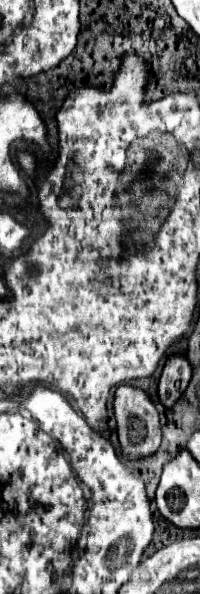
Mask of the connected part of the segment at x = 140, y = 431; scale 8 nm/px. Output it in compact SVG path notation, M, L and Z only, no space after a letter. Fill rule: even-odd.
M118 386L114 392L114 420L116 420L116 432L118 432L118 440L122 444L122 454L128 460L138 460L138 458L146 458L152 456L158 446L160 446L160 424L158 424L158 410L152 404L150 396L136 386Z

